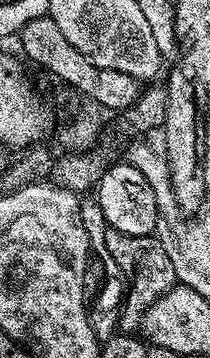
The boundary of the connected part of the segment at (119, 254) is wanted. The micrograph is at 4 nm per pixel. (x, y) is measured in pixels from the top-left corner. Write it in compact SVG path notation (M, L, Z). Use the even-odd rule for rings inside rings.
M106 229L105 247L107 252L111 252L111 260L119 264L121 276L127 283L119 311L120 329L125 332L136 331L147 308L151 308L151 304L155 304L155 300L159 300L159 296L166 294L172 286L178 285L175 268L160 241L153 236L127 236L127 232Z

